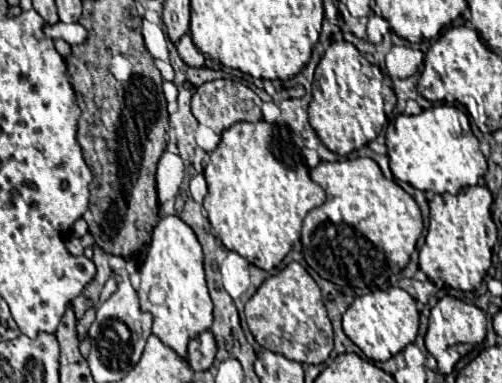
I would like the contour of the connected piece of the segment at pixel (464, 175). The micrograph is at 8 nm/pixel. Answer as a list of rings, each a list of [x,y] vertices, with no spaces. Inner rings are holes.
[[[432,106],[422,110],[416,116],[408,116],[408,114],[400,114],[396,116],[386,130],[386,146],[388,146],[388,158],[390,170],[394,174],[396,180],[408,182],[414,188],[422,190],[422,192],[434,192],[434,194],[456,194],[460,188],[464,186],[474,186],[478,184],[478,180],[486,174],[486,158],[480,152],[480,142],[476,140],[476,136],[472,134],[468,116],[456,108],[456,106]]]

